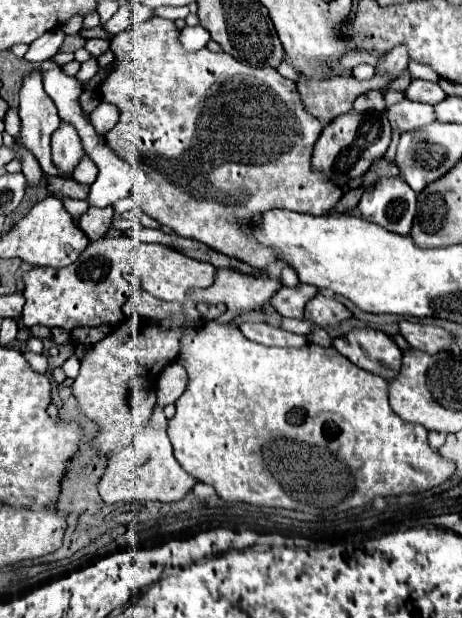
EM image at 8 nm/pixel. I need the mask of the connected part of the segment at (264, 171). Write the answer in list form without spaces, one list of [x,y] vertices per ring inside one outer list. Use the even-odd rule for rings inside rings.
[[[150,17],[150,21],[142,21],[140,25],[132,25],[132,29],[126,29],[124,33],[114,35],[112,41],[110,41],[110,49],[114,51],[116,67],[108,75],[108,79],[102,83],[100,97],[104,101],[114,103],[120,109],[120,121],[114,125],[114,129],[110,129],[106,133],[106,145],[118,157],[126,159],[128,163],[132,163],[136,167],[142,167],[146,171],[146,175],[158,183],[158,191],[154,195],[156,199],[148,199],[150,205],[144,209],[144,213],[154,217],[160,225],[166,225],[166,227],[174,229],[182,237],[202,241],[208,247],[212,247],[212,249],[216,249],[216,251],[220,251],[224,255],[236,257],[236,259],[240,259],[240,261],[244,261],[244,263],[248,263],[252,267],[266,269],[270,263],[276,261],[276,255],[274,255],[272,249],[256,243],[250,235],[244,235],[252,215],[264,213],[264,211],[276,209],[276,207],[294,209],[294,211],[310,213],[310,215],[328,215],[330,209],[336,205],[336,201],[342,197],[342,191],[336,185],[332,185],[332,181],[326,179],[322,173],[316,173],[312,169],[312,165],[310,165],[312,149],[314,149],[314,143],[316,143],[316,139],[318,139],[318,135],[322,131],[322,125],[318,123],[316,117],[312,117],[304,109],[304,105],[300,101],[300,93],[296,89],[296,83],[292,83],[290,79],[284,79],[276,69],[272,69],[272,67],[248,67],[248,65],[242,65],[240,61],[236,61],[228,53],[212,53],[206,47],[200,49],[200,51],[188,53],[188,51],[182,49],[180,31],[176,29],[174,21],[160,19],[160,17]]]

